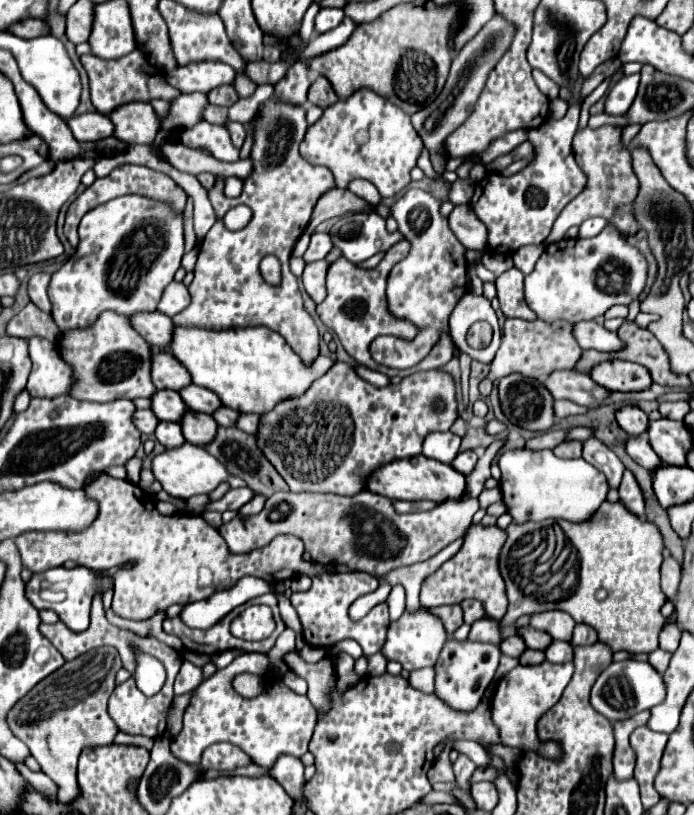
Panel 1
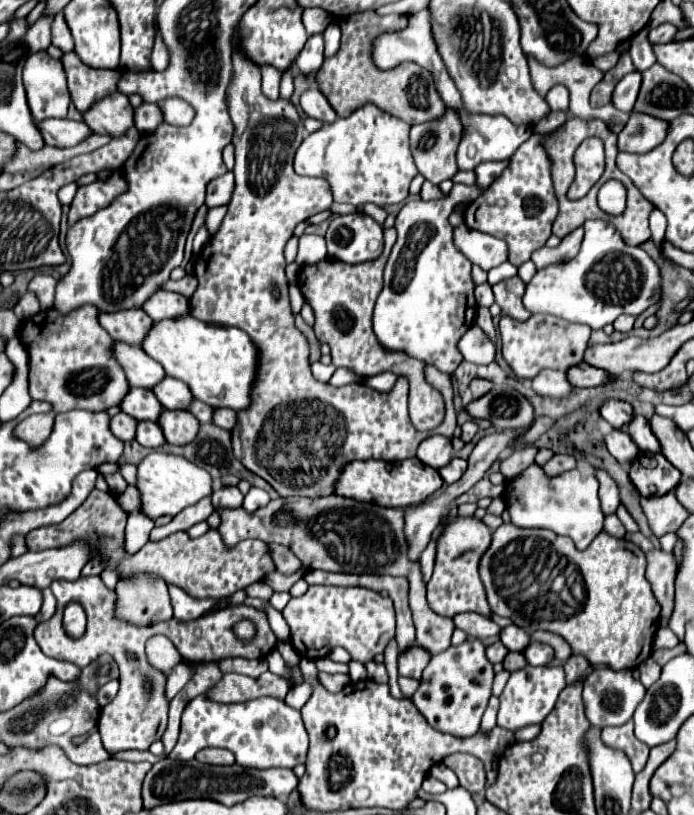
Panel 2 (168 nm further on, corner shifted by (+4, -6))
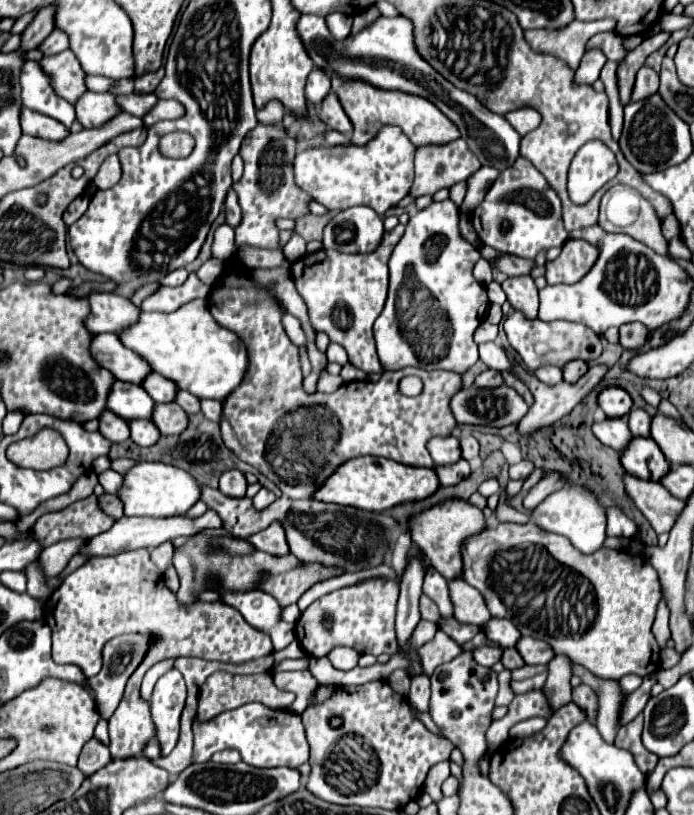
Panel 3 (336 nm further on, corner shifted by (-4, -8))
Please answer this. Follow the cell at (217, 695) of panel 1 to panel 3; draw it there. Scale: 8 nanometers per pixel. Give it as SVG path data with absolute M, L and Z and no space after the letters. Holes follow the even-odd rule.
M250 702L236 710L226 710L210 720L196 718L192 724L192 732L194 732L194 762L208 762L214 752L226 748L238 750L246 764L258 768L274 768L274 766L298 768L300 764L308 762L310 756L310 746L306 740L306 730L300 714L270 708L260 702Z

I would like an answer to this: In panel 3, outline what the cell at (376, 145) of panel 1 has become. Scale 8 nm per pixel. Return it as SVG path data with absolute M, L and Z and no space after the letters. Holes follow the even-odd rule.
M382 126L380 132L364 146L318 146L306 148L294 158L294 180L316 202L332 212L342 212L352 206L370 206L384 216L412 188L414 180L414 146L398 126Z

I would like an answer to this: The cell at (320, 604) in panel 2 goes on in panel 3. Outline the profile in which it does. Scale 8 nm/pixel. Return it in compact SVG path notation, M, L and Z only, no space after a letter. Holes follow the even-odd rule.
M366 580L356 586L334 590L312 602L296 622L296 640L308 656L322 658L336 646L350 646L360 654L394 654L398 650L394 618L396 618L398 584L392 580ZM330 622L330 628L324 624Z

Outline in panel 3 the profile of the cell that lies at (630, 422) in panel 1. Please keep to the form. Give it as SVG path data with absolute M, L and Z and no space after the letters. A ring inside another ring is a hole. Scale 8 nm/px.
M606 388L600 392L598 396L598 404L600 408L604 410L604 414L608 418L620 418L620 416L626 416L630 410L632 410L632 398L626 390L622 388Z

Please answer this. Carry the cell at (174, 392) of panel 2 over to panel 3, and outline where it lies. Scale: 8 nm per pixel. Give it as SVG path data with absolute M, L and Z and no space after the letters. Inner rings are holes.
M152 372L144 384L142 384L144 390L148 390L148 394L152 396L152 400L156 404L168 404L168 402L174 402L176 400L176 394L178 394L178 386L176 382Z

